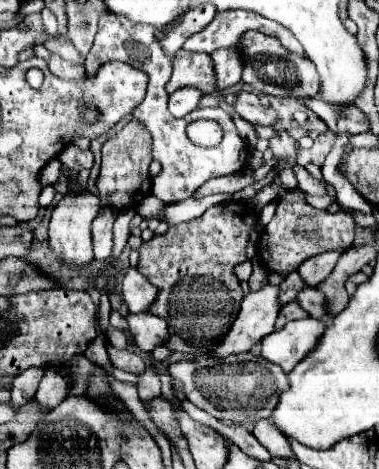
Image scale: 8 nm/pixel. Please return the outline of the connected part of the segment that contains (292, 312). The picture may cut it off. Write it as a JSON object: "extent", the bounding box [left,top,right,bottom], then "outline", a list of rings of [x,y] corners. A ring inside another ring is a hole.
{"extent":[276,302,308,328],"outline":[[[288,302],[286,306],[280,308],[280,316],[276,320],[276,328],[282,328],[290,320],[298,320],[298,318],[306,318],[306,316],[308,316],[308,312],[304,312],[296,302]]]}

